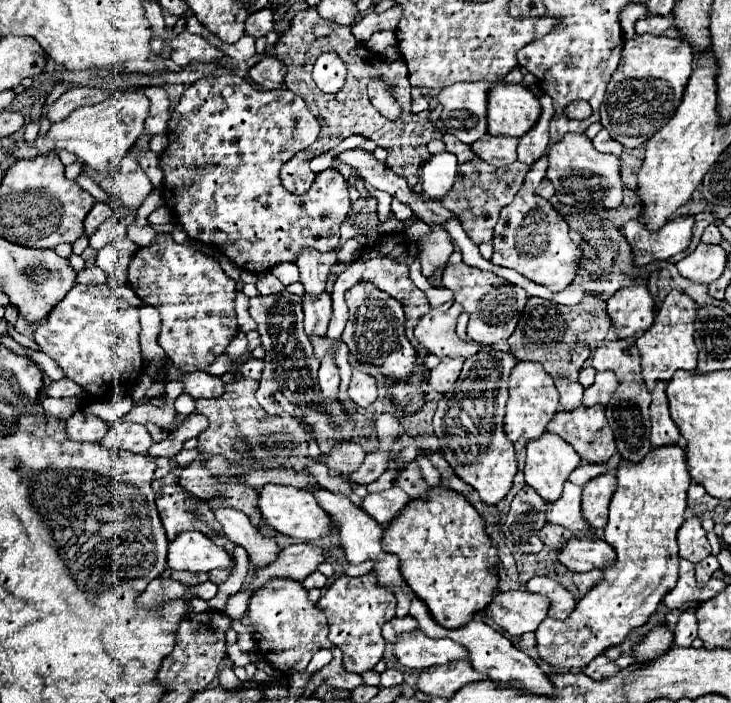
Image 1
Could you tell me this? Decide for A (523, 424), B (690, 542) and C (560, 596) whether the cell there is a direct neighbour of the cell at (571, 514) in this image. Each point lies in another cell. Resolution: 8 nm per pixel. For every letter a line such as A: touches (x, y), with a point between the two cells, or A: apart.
A: apart
B: apart
C: apart

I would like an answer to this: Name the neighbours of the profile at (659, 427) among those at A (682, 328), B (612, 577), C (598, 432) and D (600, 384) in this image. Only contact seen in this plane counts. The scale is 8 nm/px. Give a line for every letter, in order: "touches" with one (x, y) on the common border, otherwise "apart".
A: touches (658, 381)
B: touches (667, 444)
C: apart
D: apart

